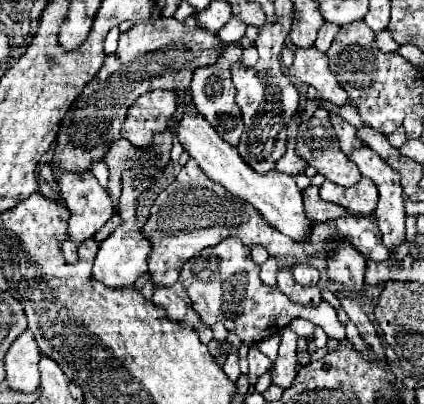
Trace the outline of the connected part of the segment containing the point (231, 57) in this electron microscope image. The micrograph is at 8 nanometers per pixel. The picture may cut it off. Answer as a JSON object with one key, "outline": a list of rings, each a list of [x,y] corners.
{"outline":[[[240,41],[228,43],[217,64],[197,68],[193,72],[193,80],[191,80],[191,94],[193,94],[193,104],[195,104],[197,112],[203,114],[205,120],[215,128],[215,132],[219,132],[219,136],[223,136],[223,140],[229,142],[231,146],[239,144],[239,136],[243,132],[243,120],[241,120],[239,106],[235,102],[235,86],[233,86],[231,78],[231,66],[240,62],[242,53],[243,47]]]}

